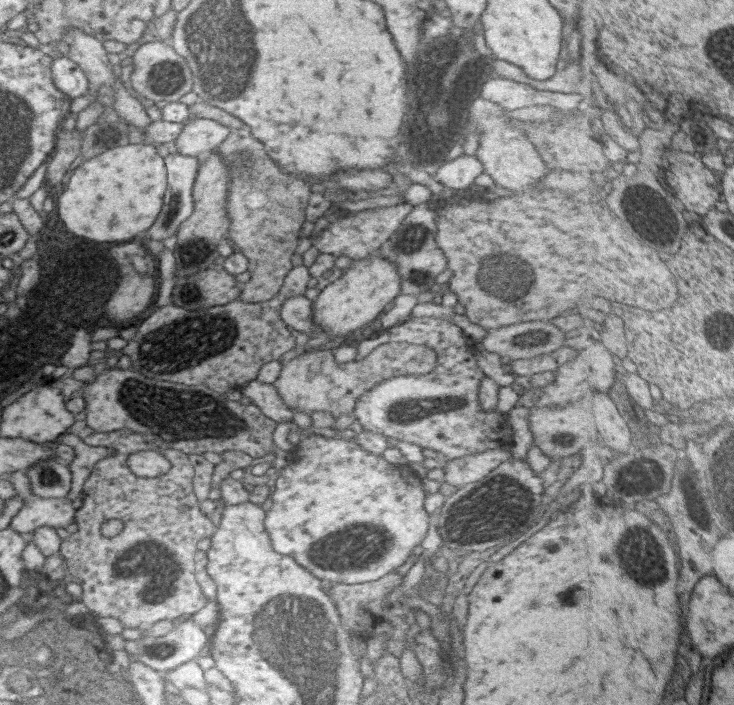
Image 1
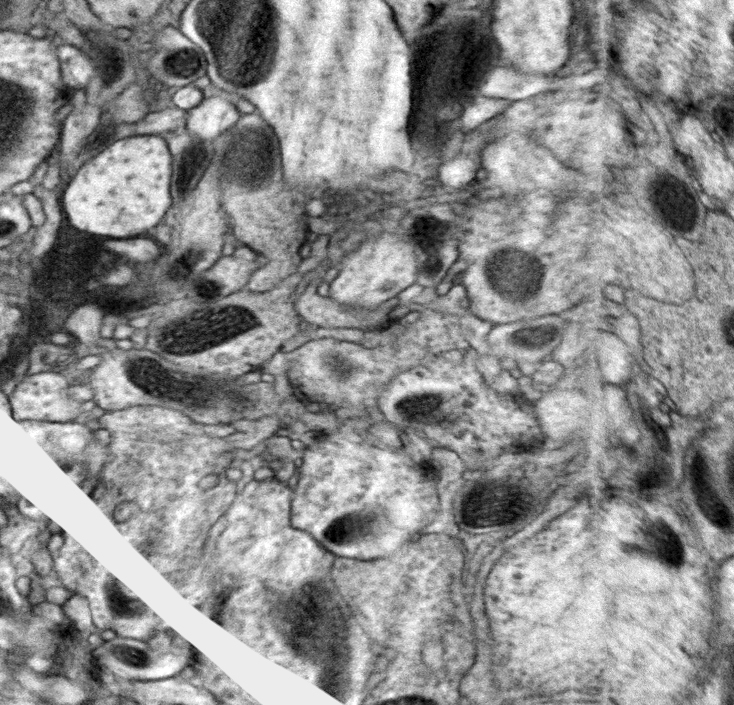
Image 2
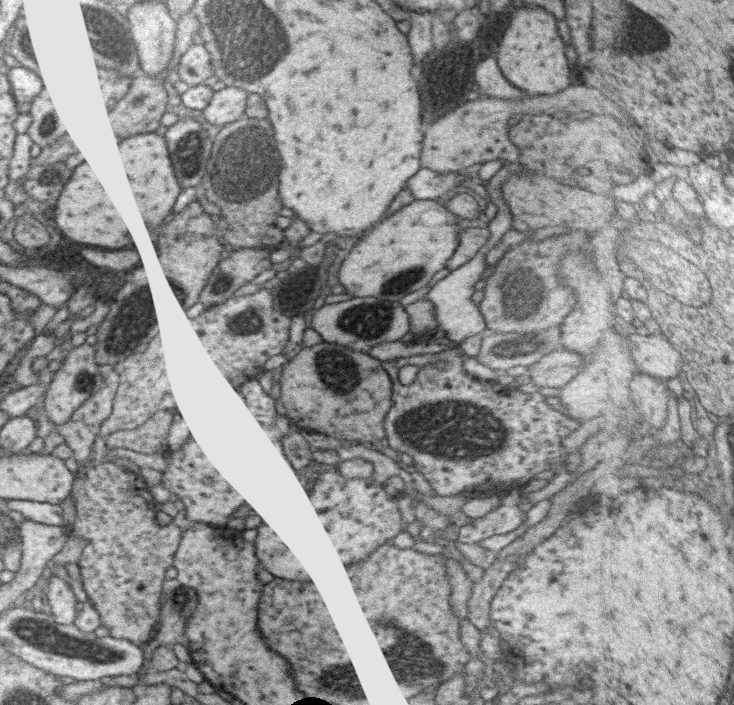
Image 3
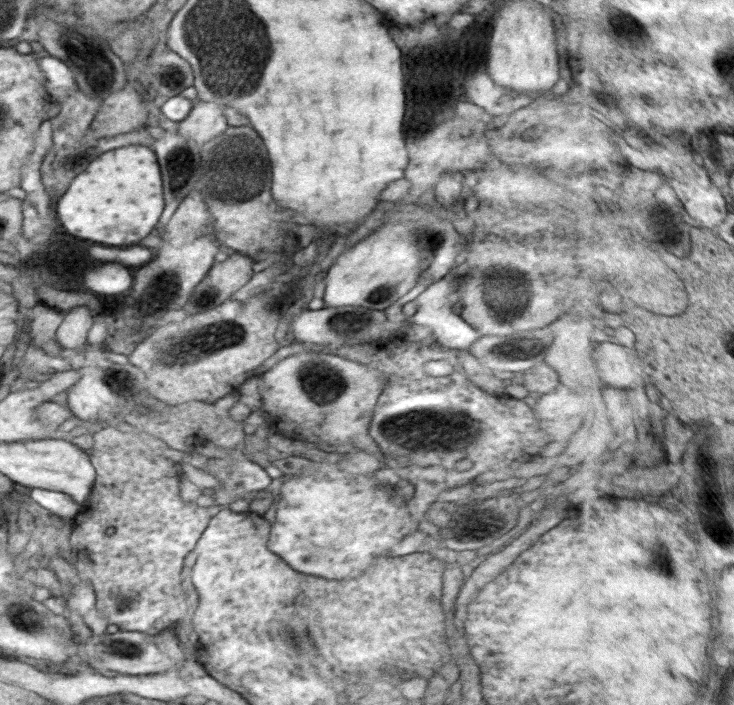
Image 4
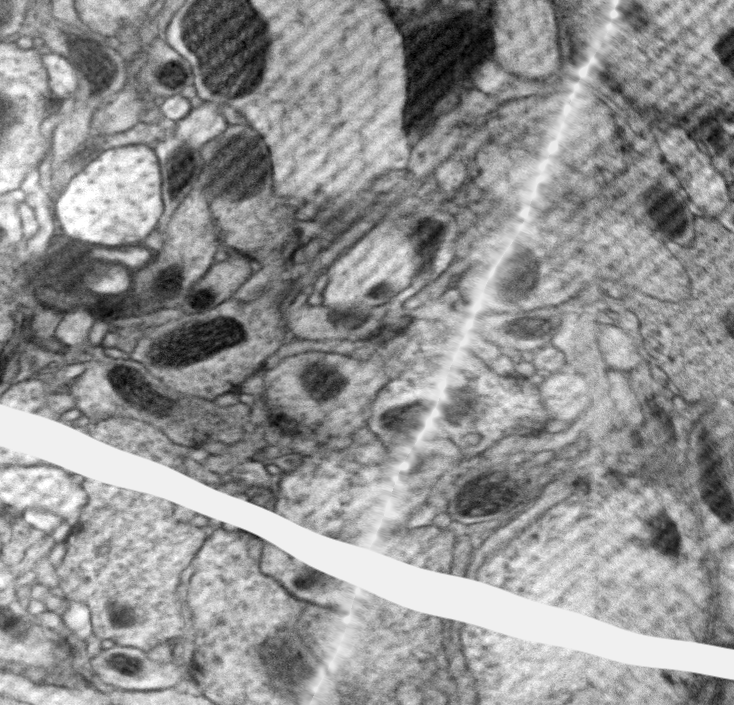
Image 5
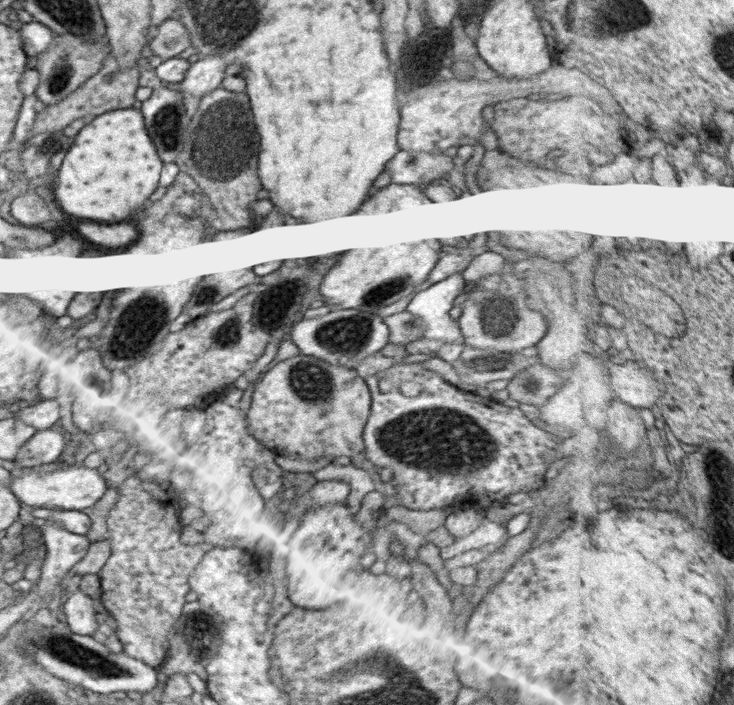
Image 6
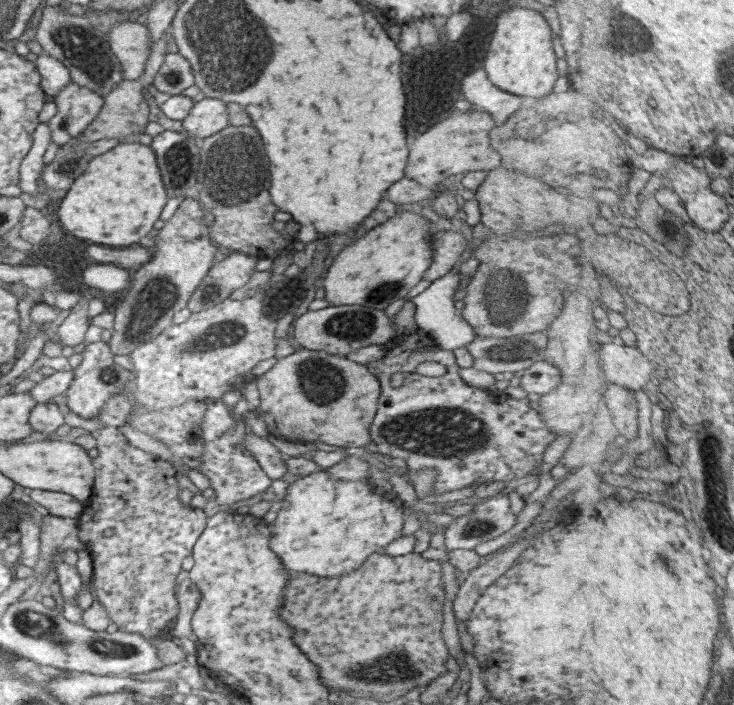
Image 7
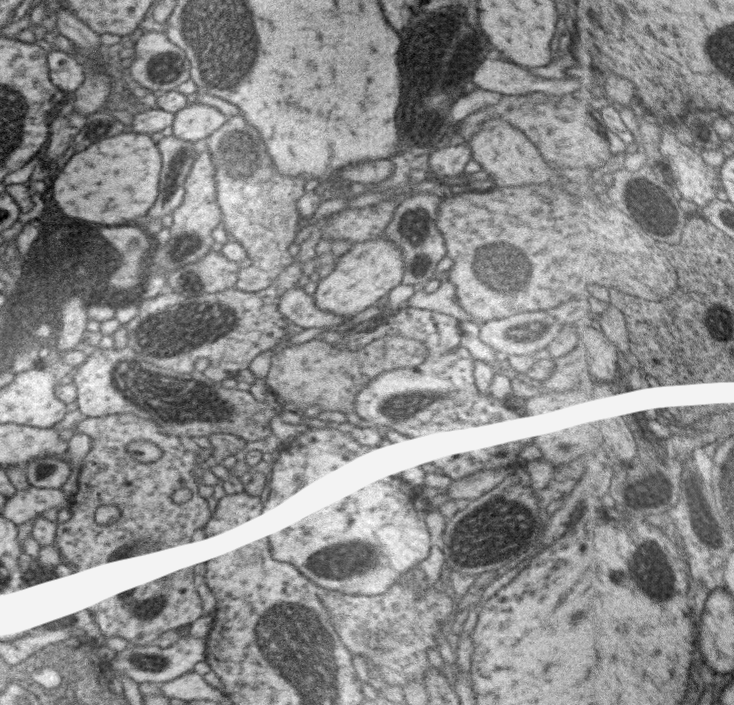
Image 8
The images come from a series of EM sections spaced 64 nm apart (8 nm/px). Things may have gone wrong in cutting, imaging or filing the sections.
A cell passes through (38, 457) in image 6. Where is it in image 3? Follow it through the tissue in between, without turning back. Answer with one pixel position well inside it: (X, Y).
(17, 434)

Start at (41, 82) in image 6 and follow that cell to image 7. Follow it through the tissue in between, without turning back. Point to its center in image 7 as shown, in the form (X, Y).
(76, 106)

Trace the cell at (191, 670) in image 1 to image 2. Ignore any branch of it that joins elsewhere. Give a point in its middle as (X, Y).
(177, 690)

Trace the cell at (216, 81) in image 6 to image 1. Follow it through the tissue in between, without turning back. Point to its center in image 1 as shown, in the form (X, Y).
(198, 136)

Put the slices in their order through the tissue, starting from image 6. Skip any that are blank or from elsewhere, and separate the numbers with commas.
6, 3, 7, 4, 5, 2, 8, 1

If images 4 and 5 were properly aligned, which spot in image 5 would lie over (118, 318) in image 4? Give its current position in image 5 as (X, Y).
(118, 317)

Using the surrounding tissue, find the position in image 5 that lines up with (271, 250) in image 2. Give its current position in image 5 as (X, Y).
(264, 256)

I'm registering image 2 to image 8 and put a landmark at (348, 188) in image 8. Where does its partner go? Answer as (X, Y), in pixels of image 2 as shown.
(358, 193)

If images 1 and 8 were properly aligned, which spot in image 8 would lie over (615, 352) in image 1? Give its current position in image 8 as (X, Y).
(612, 342)

